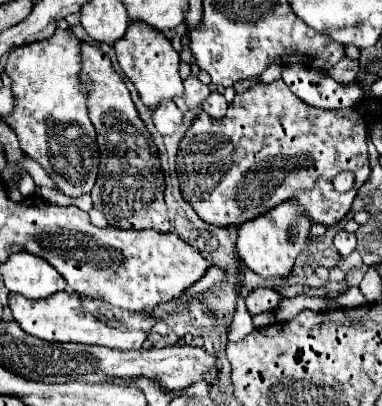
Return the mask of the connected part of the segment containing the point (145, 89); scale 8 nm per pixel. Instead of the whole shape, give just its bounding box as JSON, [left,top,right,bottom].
[114,22,184,110]

